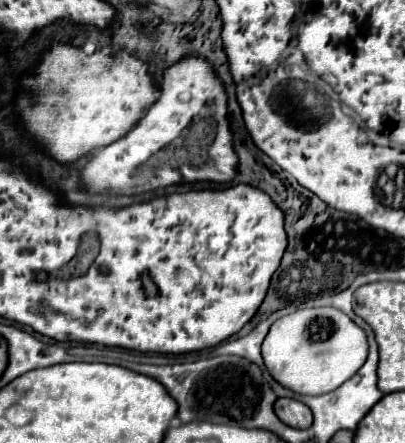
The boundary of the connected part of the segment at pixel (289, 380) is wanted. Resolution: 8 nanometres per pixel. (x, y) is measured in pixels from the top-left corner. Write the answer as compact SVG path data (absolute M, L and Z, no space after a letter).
M333 307L299 309L277 319L265 341L263 361L271 377L299 395L323 395L351 379L367 359L367 339L345 313Z

